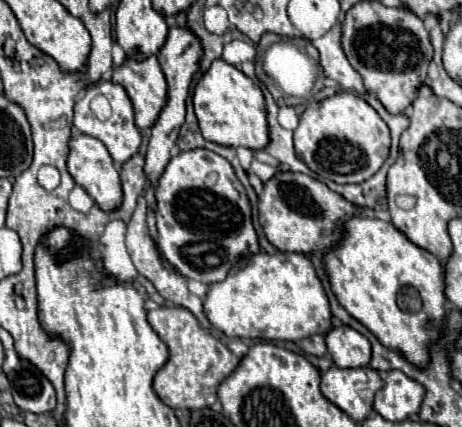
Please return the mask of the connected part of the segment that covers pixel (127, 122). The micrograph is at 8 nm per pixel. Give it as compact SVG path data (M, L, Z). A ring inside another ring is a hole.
M104 81L104 83L98 83L98 85L90 85L84 93L84 97L80 101L76 101L74 105L74 127L80 131L80 133L86 133L86 135L92 135L96 139L100 139L116 165L122 165L126 163L140 147L140 141L142 141L142 135L140 135L140 129L134 125L134 109L132 109L132 101L130 97L126 95L126 91L112 83L112 81ZM96 95L104 95L112 107L112 115L106 119L106 121L100 121L92 111L90 111L90 101L96 97Z

